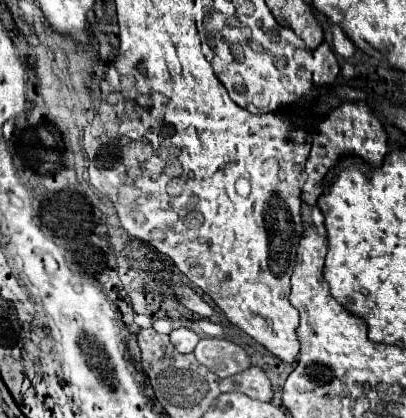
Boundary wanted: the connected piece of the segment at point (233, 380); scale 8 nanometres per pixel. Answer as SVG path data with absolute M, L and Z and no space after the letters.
M249 366L243 372L221 380L221 390L223 392L239 390L239 392L245 392L247 396L255 396L257 400L265 400L265 402L269 402L273 398L269 378L259 366Z

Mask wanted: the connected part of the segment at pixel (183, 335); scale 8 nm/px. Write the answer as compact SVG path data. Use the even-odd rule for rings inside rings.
M175 328L175 330L171 330L169 338L171 338L171 342L175 344L175 348L177 348L179 352L183 352L183 354L193 352L193 348L195 348L197 342L199 342L199 336L197 336L191 328Z

